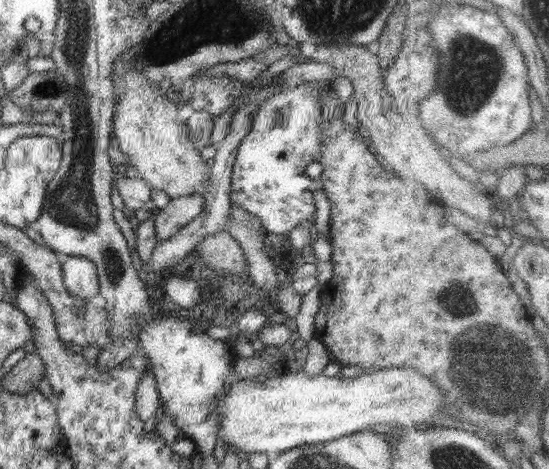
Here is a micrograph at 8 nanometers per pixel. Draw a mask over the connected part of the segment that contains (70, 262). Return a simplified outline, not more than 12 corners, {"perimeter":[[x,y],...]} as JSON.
{"perimeter":[[81,256],[62,265],[67,289],[82,300],[99,293],[96,265]]}

